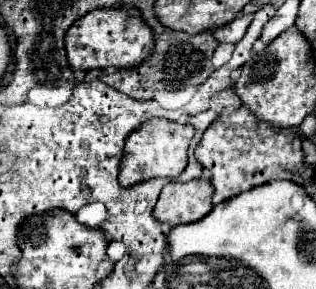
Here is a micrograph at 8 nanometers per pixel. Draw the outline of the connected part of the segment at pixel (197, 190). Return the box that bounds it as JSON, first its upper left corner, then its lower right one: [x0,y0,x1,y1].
[152,180,212,228]

